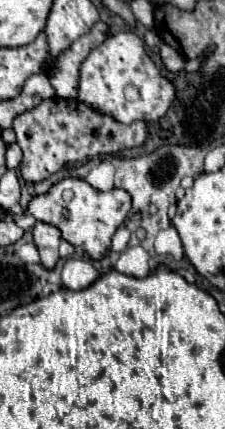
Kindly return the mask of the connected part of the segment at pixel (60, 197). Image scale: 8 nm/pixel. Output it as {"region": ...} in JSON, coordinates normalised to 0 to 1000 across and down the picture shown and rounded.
{"region":[[[307,413],[307,417],[280,417],[253,431],[236,431],[209,455],[156,459],[129,473],[120,492],[102,492],[102,497],[129,497],[173,515],[253,529],[289,562],[369,580],[369,590],[396,604],[440,608],[476,594],[476,585],[493,576],[493,552],[547,524],[573,487],[582,487],[582,459],[564,445],[493,441],[493,445],[458,450],[458,445],[422,445],[369,417]]]}

